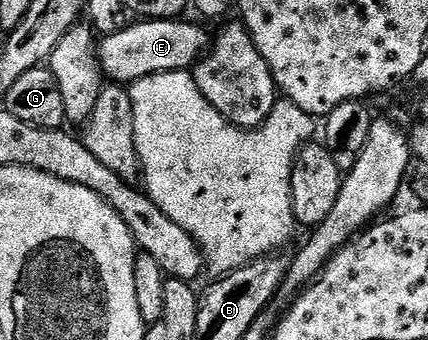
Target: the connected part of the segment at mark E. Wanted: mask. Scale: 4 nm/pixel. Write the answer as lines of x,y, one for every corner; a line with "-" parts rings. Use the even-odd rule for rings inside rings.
176,18
173,20
149,20
140,19
127,25
125,30
121,30
112,36
104,36
98,41
97,51
99,53
99,67
103,70
103,75
108,81
130,86
136,80
161,74
162,72
186,72
194,69
195,63
209,47
209,32
203,28
198,28
195,24
190,24
187,18

